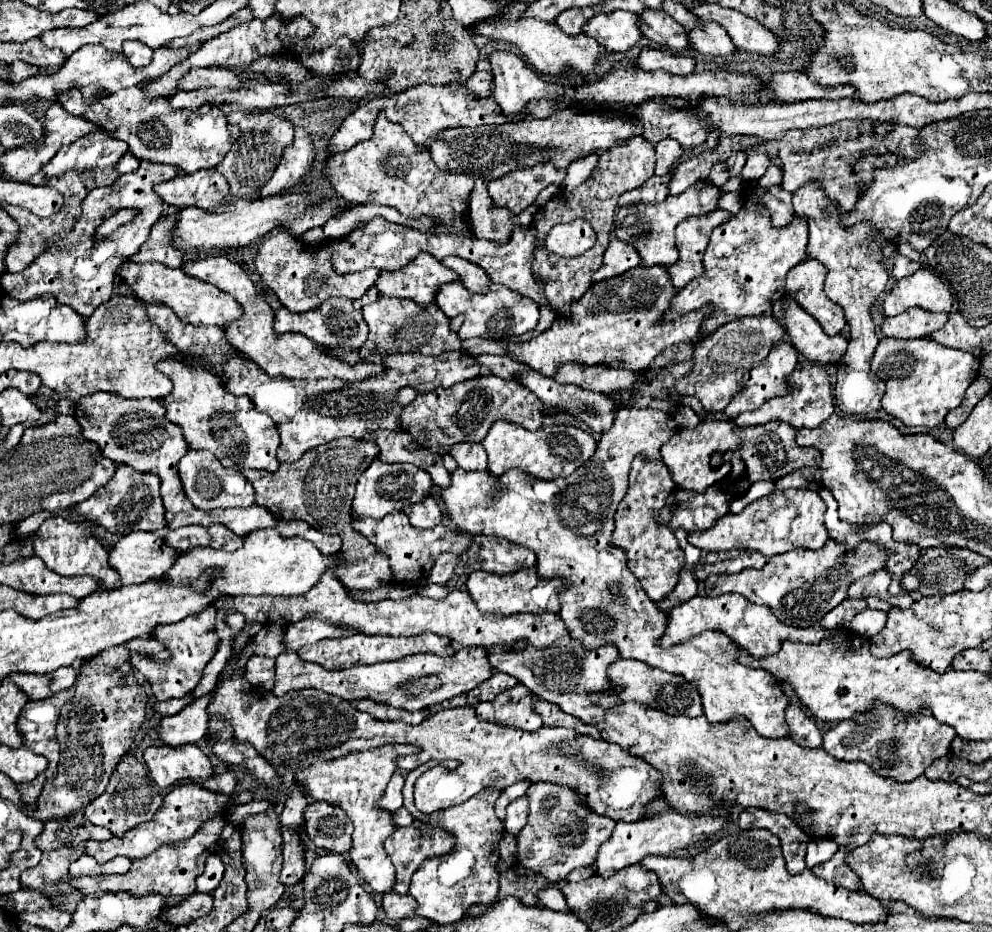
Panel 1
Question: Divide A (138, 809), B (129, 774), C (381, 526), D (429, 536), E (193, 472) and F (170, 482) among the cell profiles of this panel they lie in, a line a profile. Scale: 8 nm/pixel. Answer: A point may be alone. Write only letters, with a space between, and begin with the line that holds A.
A B
C D
E
F

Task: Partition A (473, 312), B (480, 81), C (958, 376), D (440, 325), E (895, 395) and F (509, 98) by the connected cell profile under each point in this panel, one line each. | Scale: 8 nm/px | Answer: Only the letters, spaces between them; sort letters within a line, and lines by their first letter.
A
B
C E
D
F

